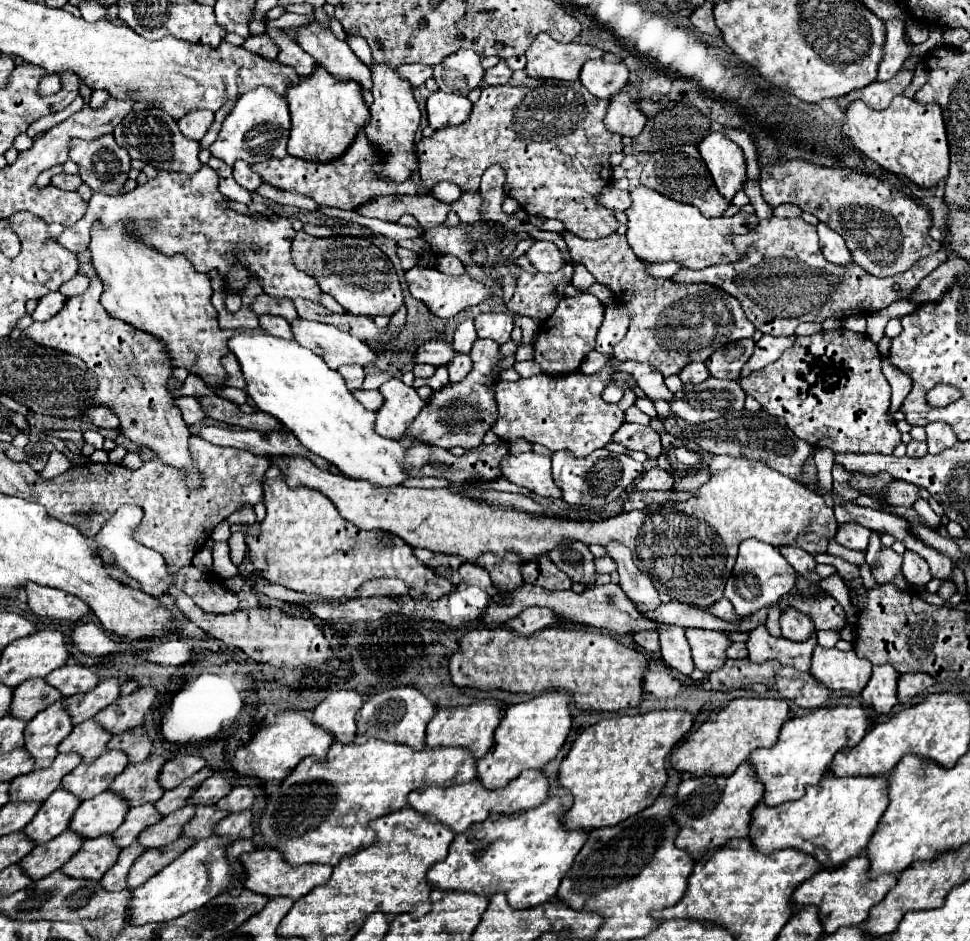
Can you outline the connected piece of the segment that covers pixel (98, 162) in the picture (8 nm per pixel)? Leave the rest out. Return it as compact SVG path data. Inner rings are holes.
M104 135L94 141L74 139L70 159L78 165L80 177L96 193L118 195L128 179L130 157L112 135Z

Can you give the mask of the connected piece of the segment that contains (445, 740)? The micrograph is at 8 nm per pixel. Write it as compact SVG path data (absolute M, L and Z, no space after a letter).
M480 701L476 705L456 707L456 709L452 709L452 707L438 709L426 729L426 747L430 747L430 749L434 745L464 747L472 755L476 755L476 759L482 759L494 743L494 731L500 723L500 715L502 715L502 709L496 701Z

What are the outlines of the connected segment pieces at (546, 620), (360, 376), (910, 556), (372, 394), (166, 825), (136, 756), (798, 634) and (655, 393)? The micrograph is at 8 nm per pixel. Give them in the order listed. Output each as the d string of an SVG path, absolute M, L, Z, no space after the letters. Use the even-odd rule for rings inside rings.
M528 607L524 609L518 617L506 621L506 625L522 635L530 635L534 631L540 631L544 627L550 627L556 623L556 615L552 609L544 609L544 607Z
M344 365L338 369L338 373L344 377L350 391L360 389L364 383L364 369L360 365Z
M906 551L904 553L902 573L908 579L908 583L910 585L916 585L916 587L922 587L922 585L926 585L932 579L930 569L928 569L928 563L922 561L922 557L918 557L912 551Z
M356 391L354 397L370 411L378 411L380 405L382 405L382 397L380 397L380 391Z
M186 805L178 811L174 811L172 815L162 817L162 821L158 821L156 825L150 825L148 829L144 829L138 837L138 843L144 849L160 849L160 847L176 841L180 837L184 823L188 823L192 817L194 817L194 807Z
M136 727L136 729L130 729L122 735L114 735L106 749L120 749L128 755L128 765L132 763L140 763L144 761L150 751L152 751L152 741L146 737L146 731L142 727Z
M786 609L784 615L780 615L780 627L782 627L782 637L790 641L806 641L814 633L812 621L796 611L796 609Z
M626 361L626 363L622 363L620 371L628 371L630 375L634 375L640 389L648 391L648 399L664 399L664 401L674 399L674 393L668 391L668 387L664 385L664 377L662 377L662 373L658 369L652 369L646 363Z

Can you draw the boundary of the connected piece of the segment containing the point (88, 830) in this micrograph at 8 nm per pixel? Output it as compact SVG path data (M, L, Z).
M104 791L76 809L68 829L82 835L84 839L96 839L114 833L128 813L128 805L116 793Z

